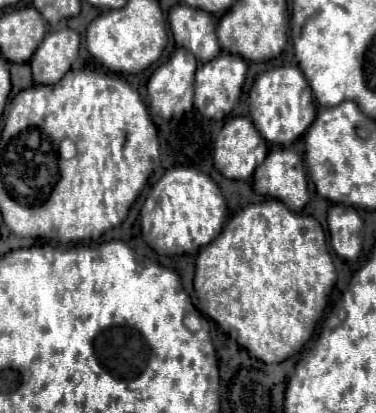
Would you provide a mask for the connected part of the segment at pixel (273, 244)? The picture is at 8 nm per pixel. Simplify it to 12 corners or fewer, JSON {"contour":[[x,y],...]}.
{"contour":[[270,199],[200,249],[191,298],[264,363],[300,351],[336,269]]}

